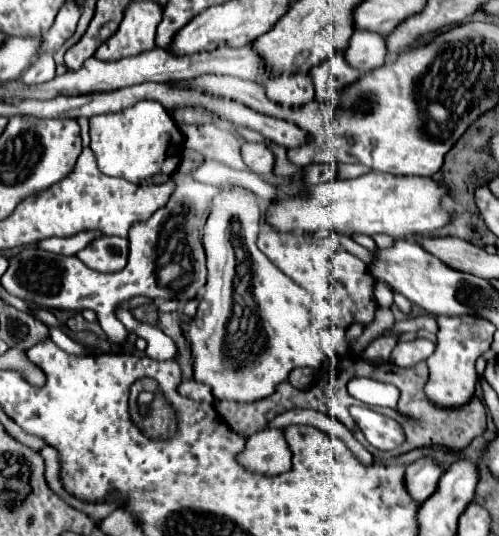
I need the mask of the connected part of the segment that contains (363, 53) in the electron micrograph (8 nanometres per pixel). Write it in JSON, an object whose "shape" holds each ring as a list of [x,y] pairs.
{"shape":[[[355,32],[343,50],[345,62],[359,70],[361,74],[367,74],[379,66],[385,64],[387,48],[385,48],[385,36],[377,32]]]}

